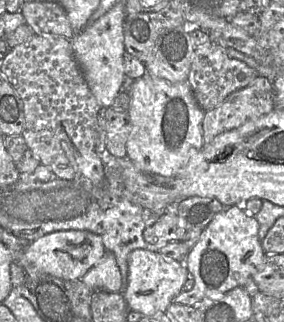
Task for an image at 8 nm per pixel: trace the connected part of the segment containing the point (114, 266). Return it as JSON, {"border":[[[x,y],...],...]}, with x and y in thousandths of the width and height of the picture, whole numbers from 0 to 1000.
{"border":[[[373,776],[366,795],[285,863],[320,901],[433,910],[433,870],[405,792]]]}

